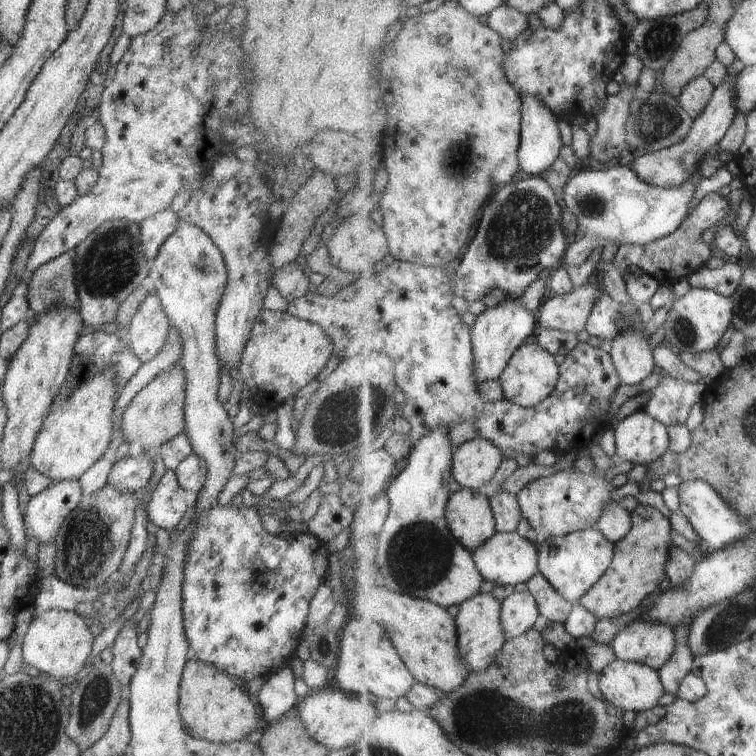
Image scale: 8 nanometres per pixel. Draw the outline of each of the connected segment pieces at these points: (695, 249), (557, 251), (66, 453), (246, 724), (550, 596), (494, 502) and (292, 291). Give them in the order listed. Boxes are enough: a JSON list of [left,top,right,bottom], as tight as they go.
[[614,193,733,285],[453,175,568,302],[29,369,120,481],[178,658,263,743],[527,574,575,624],[490,491,524,533],[271,262,310,303]]

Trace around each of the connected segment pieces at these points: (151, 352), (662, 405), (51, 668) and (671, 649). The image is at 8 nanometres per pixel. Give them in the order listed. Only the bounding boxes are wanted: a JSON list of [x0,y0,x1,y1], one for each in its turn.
[[125,288,171,364],[644,375,706,427],[22,609,93,678],[611,619,677,669]]

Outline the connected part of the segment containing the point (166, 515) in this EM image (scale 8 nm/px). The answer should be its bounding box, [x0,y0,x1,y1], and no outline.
[147,470,188,531]

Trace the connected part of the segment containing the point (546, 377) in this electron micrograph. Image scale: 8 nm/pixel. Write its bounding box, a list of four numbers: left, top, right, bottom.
[500,342,560,407]

